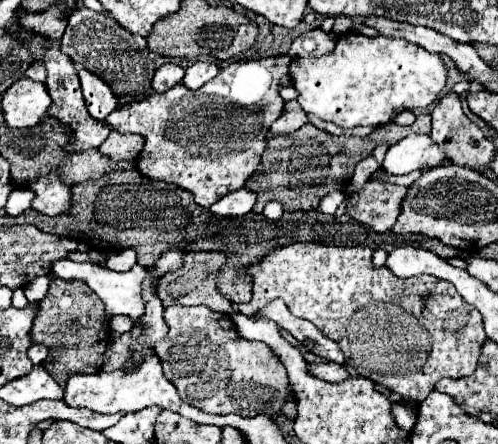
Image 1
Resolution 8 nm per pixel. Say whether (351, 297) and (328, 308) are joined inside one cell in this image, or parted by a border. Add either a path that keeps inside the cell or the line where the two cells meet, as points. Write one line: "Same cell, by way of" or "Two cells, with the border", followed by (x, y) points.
Same cell, by way of (344, 312)

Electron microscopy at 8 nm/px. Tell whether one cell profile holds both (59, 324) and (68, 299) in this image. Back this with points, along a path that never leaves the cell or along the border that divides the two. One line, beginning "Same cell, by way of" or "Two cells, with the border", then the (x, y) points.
Same cell, by way of (64, 312)

